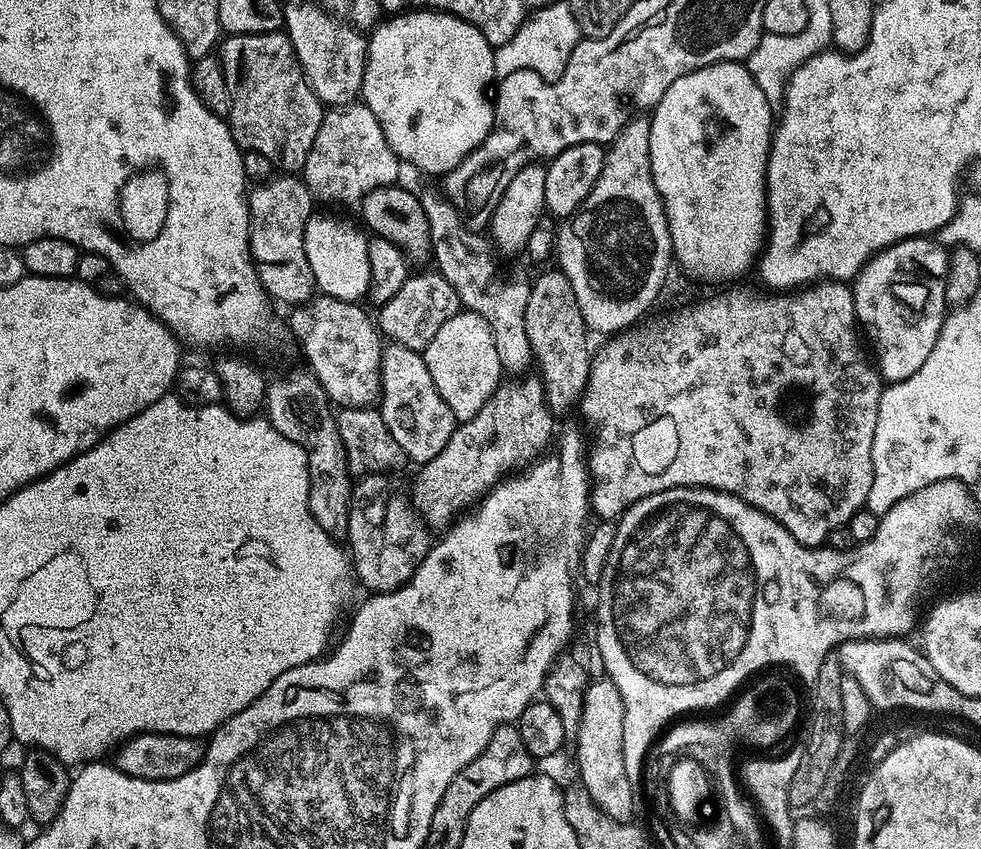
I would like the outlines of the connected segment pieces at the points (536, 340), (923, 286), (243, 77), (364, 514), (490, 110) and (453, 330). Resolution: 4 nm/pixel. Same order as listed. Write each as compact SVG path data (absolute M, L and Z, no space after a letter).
M552 266L549 272L531 281L525 326L532 348L531 359L540 366L538 372L544 381L544 392L552 392L552 396L568 396L568 400L576 404L588 385L594 356L588 353L590 333L582 318L578 298L574 298L574 286L570 286L570 278L566 278L559 267Z
M913 236L910 240L900 240L876 253L861 266L851 281L856 319L863 335L867 339L869 336L876 347L874 363L885 381L895 382L910 378L910 374L914 374L914 370L918 370L918 366L922 366L926 358L930 358L930 350L934 350L934 342L938 342L938 334L946 315L946 279L942 274L948 271L949 259L949 249L936 238Z
M287 31L259 32L249 36L229 35L227 39L219 45L218 55L232 95L232 105L226 117L226 123L232 129L232 137L241 149L266 154L266 158L270 158L279 167L281 164L285 173L299 173L306 166L314 138L318 138L318 126L322 126L326 108L308 84Z
M387 471L369 472L352 486L348 503L347 547L354 576L372 594L392 592L411 578L434 543L434 532L414 503L410 484Z
M419 10L420 12L405 11L403 14L392 14L387 18L381 19L376 27L371 29L367 37L368 42L368 61L364 71L364 87L362 89L362 103L368 107L370 114L378 118L382 126L382 132L388 138L388 144L391 145L397 156L405 165L413 164L416 168L422 168L426 172L445 171L444 164L451 165L453 162L465 160L474 149L480 145L489 132L494 127L494 104L490 99L490 88L488 92L488 83L491 82L492 76L497 75L494 66L496 53L493 45L486 42L486 38L478 31L468 20L461 20L460 17L452 15L451 12L442 12L439 10Z
M455 312L438 329L438 334L434 334L434 342L424 348L422 355L442 402L450 406L457 422L474 418L474 414L478 414L478 410L486 406L490 394L494 394L502 379L494 334L491 333L486 318L482 318L477 312Z

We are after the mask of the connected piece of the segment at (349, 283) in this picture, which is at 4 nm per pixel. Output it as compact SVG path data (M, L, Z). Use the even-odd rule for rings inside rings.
M314 212L304 231L307 261L310 262L317 289L339 300L361 301L371 286L369 239L367 233L350 220L332 214ZM362 230L362 231L361 231ZM366 235L366 236L365 236Z

